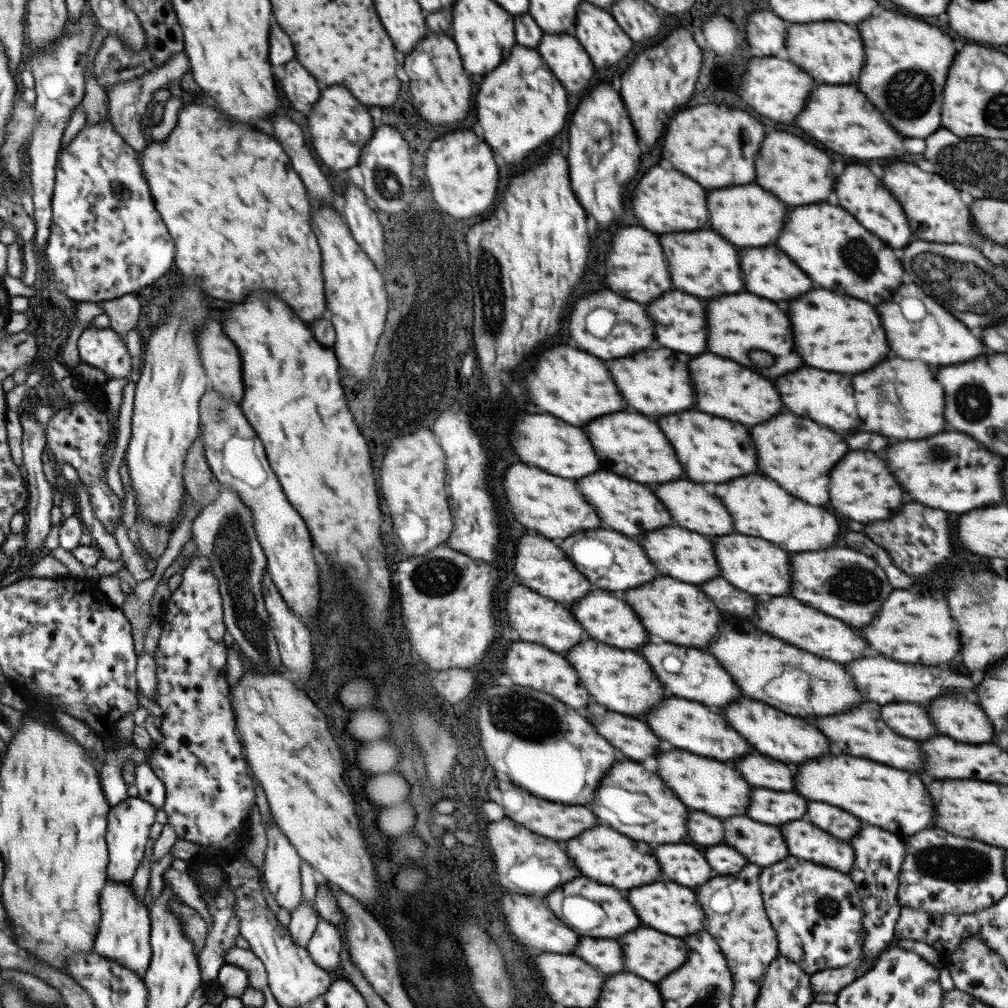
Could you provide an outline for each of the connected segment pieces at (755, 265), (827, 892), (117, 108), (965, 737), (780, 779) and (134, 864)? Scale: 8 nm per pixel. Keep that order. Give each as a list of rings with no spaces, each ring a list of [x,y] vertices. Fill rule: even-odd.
[[[775,246],[765,248],[739,248],[739,268],[743,274],[745,290],[767,300],[789,300],[805,294],[811,288],[811,280]]]
[[[787,856],[781,862],[764,867],[759,872],[758,887],[762,896],[765,914],[776,932],[779,956],[794,962],[808,975],[814,972],[841,968],[862,954],[862,910],[858,891],[848,874],[823,867],[801,858]]]
[[[184,51],[179,54],[174,54],[174,56],[171,56],[171,59],[163,65],[163,67],[154,68],[147,74],[144,74],[144,76],[140,76],[139,78],[130,80],[129,82],[118,82],[117,84],[112,84],[112,86],[105,88],[110,98],[108,119],[112,122],[114,129],[118,130],[118,133],[121,134],[135,150],[145,150],[149,144],[147,143],[147,140],[145,140],[143,132],[141,132],[139,119],[145,116],[147,106],[152,103],[151,94],[153,94],[155,90],[161,90],[161,88],[168,90],[171,82],[177,82],[179,86],[181,86],[182,76],[191,69],[190,67],[191,64],[188,55]]]
[[[941,694],[929,704],[927,714],[937,734],[967,744],[991,742],[993,728],[985,713],[959,694]]]
[[[747,754],[745,758],[735,760],[735,766],[741,778],[751,786],[763,786],[771,790],[791,790],[793,772],[783,764],[767,756]]]
[[[140,797],[129,798],[123,804],[112,808],[109,816],[109,832],[106,834],[106,841],[110,849],[110,866],[108,867],[108,878],[117,883],[133,881],[137,875],[139,865],[149,853],[151,842],[149,832],[157,816],[157,807],[141,799]]]

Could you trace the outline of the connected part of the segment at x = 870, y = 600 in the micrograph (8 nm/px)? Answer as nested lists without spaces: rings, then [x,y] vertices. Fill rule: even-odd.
[[[827,548],[791,556],[791,586],[789,592],[799,602],[847,622],[851,626],[865,626],[891,592],[886,574],[874,560],[849,548]]]

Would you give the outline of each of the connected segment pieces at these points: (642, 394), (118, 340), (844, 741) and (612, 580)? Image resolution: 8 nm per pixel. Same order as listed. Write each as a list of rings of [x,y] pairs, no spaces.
[[[667,348],[657,350],[641,350],[639,354],[633,354],[633,358],[615,358],[607,364],[607,370],[625,398],[627,406],[641,414],[677,414],[681,410],[689,410],[685,406],[693,406],[693,394],[691,394],[691,382],[687,378],[687,354],[679,354]]]
[[[111,328],[85,329],[78,339],[77,348],[81,362],[101,368],[111,378],[125,378],[135,367],[135,357],[129,354],[125,341]]]
[[[861,702],[859,706],[845,710],[843,714],[833,714],[833,716],[817,716],[813,718],[815,728],[841,752],[867,758],[873,762],[883,762],[885,766],[895,766],[899,770],[917,770],[921,768],[921,752],[919,752],[919,742],[915,740],[905,740],[893,732],[887,730],[887,726],[879,720],[879,706],[873,702]]]
[[[595,528],[595,530],[583,530],[583,532],[577,532],[577,534],[569,536],[569,538],[565,538],[565,540],[559,544],[559,548],[567,554],[567,558],[571,558],[573,542],[575,542],[575,540],[581,540],[581,538],[599,540],[599,542],[607,544],[607,546],[609,546],[609,552],[611,552],[609,560],[605,560],[605,562],[595,560],[595,562],[593,562],[593,570],[579,570],[579,572],[591,582],[591,586],[601,588],[601,590],[627,590],[627,588],[637,588],[637,586],[641,586],[643,582],[651,582],[651,578],[655,576],[655,568],[647,562],[643,550],[641,550],[635,542],[627,540],[625,536],[621,536],[621,534],[613,532],[613,530],[599,530],[599,528]]]

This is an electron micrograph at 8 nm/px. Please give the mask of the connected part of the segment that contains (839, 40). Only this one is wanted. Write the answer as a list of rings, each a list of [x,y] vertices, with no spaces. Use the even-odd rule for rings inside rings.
[[[811,22],[789,24],[787,28],[787,60],[807,72],[813,80],[825,84],[849,84],[859,76],[863,66],[863,44],[857,30],[841,22]]]

